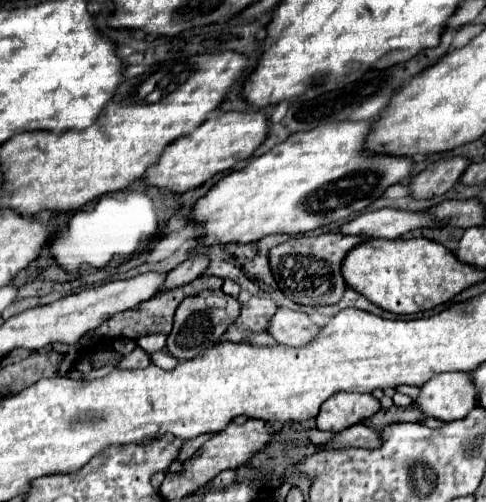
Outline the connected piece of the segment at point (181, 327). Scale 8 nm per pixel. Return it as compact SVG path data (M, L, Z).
M221 289L219 291L203 291L201 295L185 299L175 313L173 331L167 335L165 347L167 347L169 355L173 355L177 361L189 361L189 359L197 357L201 349L207 349L219 341L219 337L239 317L239 313L241 313L239 301L225 295Z

